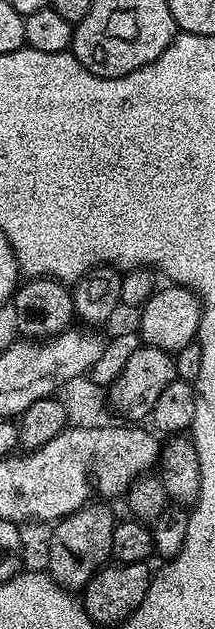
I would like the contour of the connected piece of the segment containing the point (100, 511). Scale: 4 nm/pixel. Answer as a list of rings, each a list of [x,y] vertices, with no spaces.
[[[92,500],[79,510],[58,519],[50,527],[47,538],[49,552],[46,573],[63,589],[72,592],[82,591],[92,576],[108,565],[117,515],[107,506],[110,505],[106,501]]]

